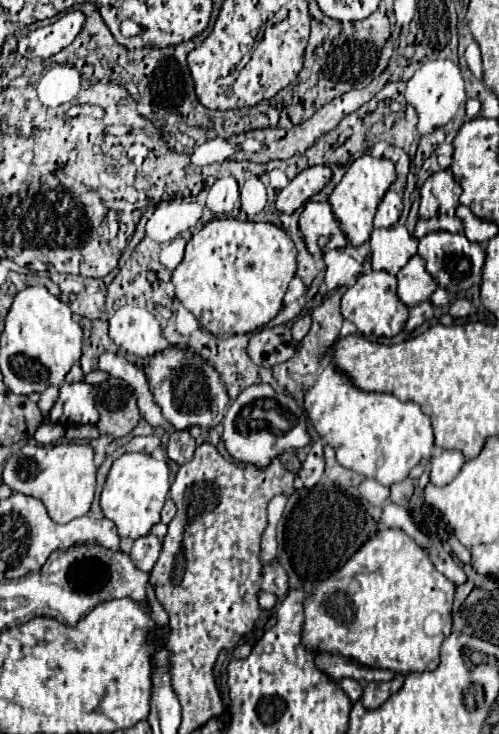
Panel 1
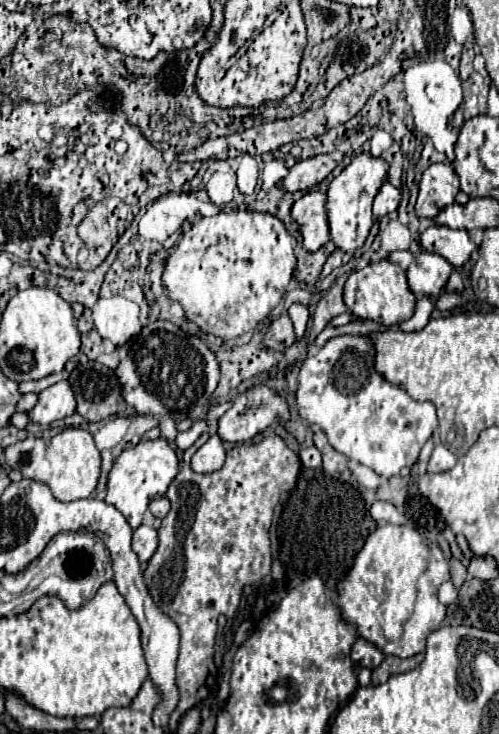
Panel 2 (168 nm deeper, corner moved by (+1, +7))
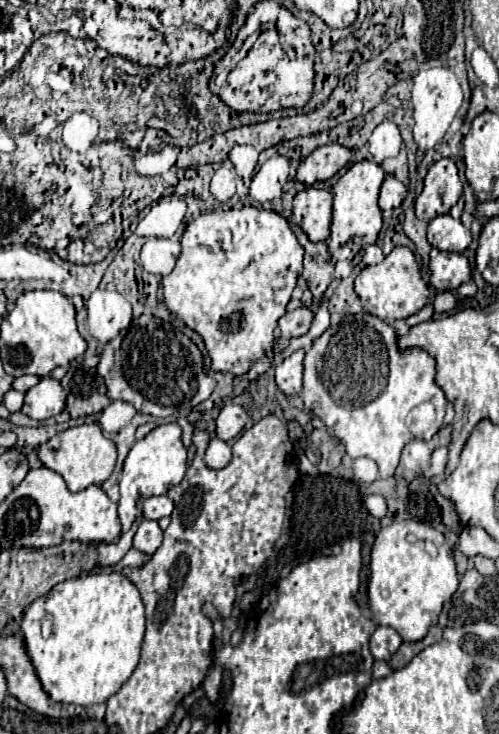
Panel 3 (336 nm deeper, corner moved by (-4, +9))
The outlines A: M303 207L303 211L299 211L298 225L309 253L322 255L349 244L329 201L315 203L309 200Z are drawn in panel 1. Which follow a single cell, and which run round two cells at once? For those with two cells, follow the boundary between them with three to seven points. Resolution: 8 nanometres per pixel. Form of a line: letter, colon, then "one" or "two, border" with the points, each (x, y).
A: one

